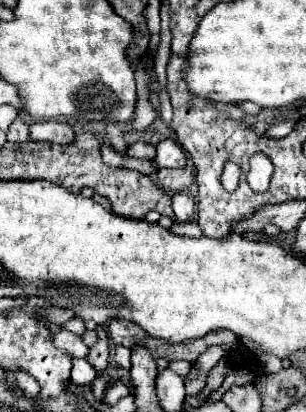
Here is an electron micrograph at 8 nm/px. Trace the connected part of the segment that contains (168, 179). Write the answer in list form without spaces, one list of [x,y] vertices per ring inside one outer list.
[[[188,162],[186,168],[160,168],[156,172],[156,178],[158,178],[158,186],[170,194],[176,194],[176,192],[186,192],[190,190],[190,186],[194,184],[194,178],[196,178],[196,168],[192,162]]]

